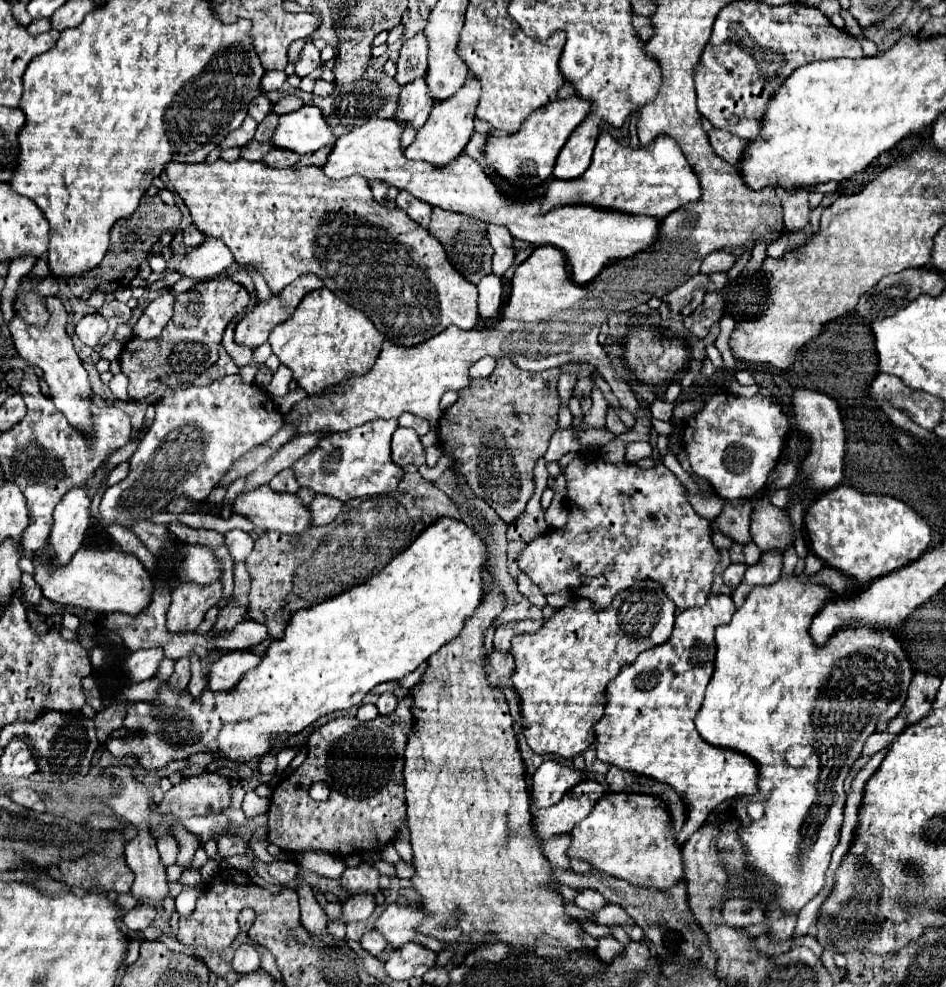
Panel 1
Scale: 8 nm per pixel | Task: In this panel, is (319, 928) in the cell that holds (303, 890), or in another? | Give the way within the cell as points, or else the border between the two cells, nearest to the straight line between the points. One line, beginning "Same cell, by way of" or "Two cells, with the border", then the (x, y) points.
Same cell, by way of (313, 909)

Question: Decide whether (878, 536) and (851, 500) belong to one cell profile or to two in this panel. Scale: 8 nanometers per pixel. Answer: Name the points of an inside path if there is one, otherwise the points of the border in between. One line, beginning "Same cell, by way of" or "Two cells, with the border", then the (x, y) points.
Same cell, by way of (864, 517)

